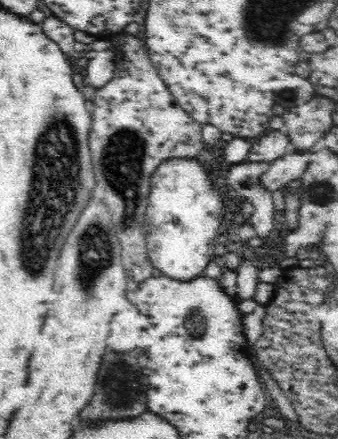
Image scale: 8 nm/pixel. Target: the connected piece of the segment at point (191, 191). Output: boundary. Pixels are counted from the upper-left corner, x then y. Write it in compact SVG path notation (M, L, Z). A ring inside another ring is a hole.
M169 159L155 171L151 178L151 190L144 211L147 255L150 264L172 280L188 282L204 276L210 261L213 260L216 230L224 216L223 198L208 177L211 165L201 164L194 159Z

